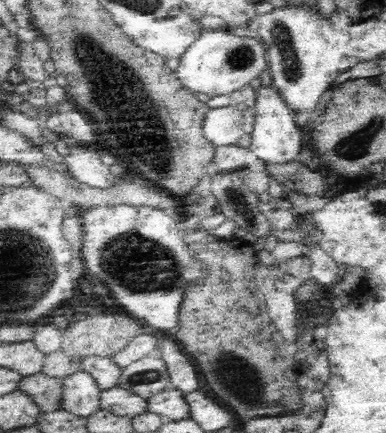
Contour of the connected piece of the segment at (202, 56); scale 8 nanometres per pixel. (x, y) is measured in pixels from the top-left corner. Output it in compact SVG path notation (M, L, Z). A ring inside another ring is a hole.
M224 29L202 31L200 38L179 59L176 75L183 86L211 97L228 95L241 89L267 70L269 64L265 45L260 38L236 36Z

